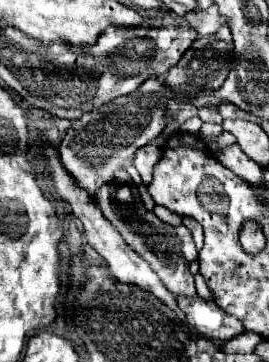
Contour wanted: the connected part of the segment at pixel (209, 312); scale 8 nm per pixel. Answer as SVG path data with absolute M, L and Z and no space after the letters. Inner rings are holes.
M176 298L178 306L188 318L188 324L196 328L200 336L208 336L210 340L232 340L246 332L244 324L234 316L228 316L216 302L208 302L202 298Z

